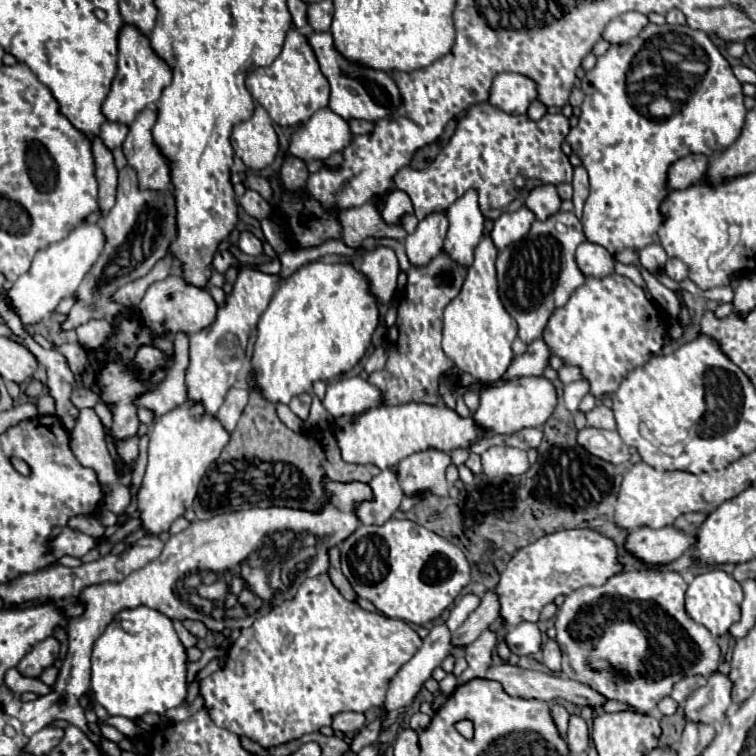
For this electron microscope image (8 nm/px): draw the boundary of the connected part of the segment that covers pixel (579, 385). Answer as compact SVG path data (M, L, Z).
M579 380L579 382L573 382L573 384L567 384L567 386L565 386L565 390L563 390L563 400L565 400L567 408L569 408L571 412L575 412L585 394L589 394L589 382L587 382L587 380Z

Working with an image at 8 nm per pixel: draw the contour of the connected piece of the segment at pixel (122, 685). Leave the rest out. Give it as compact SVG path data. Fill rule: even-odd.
M147 606L121 610L93 646L91 690L95 700L107 710L109 716L123 716L129 720L137 720L147 712L163 714L165 710L179 706L187 696L185 674L187 674L187 654L171 620Z

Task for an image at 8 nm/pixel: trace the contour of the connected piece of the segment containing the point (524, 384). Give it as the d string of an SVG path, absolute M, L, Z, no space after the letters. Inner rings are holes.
M525 376L505 382L503 386L487 388L481 392L481 406L473 414L475 422L489 434L513 434L523 428L537 428L547 422L557 406L557 390L545 376Z

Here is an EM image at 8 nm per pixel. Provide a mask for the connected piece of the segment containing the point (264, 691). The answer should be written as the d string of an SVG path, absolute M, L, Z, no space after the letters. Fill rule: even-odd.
M319 574L315 578L307 578L293 600L285 600L281 606L273 608L269 614L257 618L249 628L241 630L241 636L237 638L237 642L229 648L227 658L225 658L225 666L217 672L213 672L211 676L199 680L199 694L203 696L205 708L209 710L211 720L219 726L219 728L227 728L239 736L247 736L251 740L255 740L257 744L261 744L263 748L271 748L271 746L279 746L279 744L287 744L291 740L301 738L303 734L309 732L319 732L323 726L331 726L333 716L339 712L367 712L371 708L379 708L385 702L385 694L387 694L387 686L393 680L393 676L399 672L399 668L403 664L407 664L413 654L419 650L421 646L421 638L417 636L417 632L403 620L397 618L387 618L383 614L373 614L373 612L365 612L357 602L349 602L341 596L341 592L333 586L331 578L327 574Z

